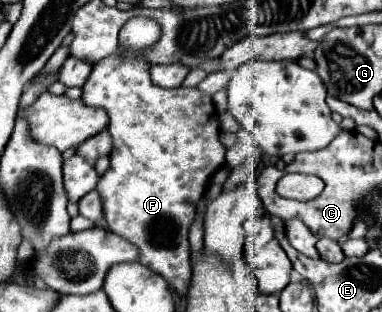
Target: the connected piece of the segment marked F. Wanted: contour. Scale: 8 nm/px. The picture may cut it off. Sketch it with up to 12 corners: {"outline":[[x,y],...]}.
{"outline":[[135,16],[83,102],[105,108],[111,232],[181,296],[225,164],[213,98],[151,84]]}

